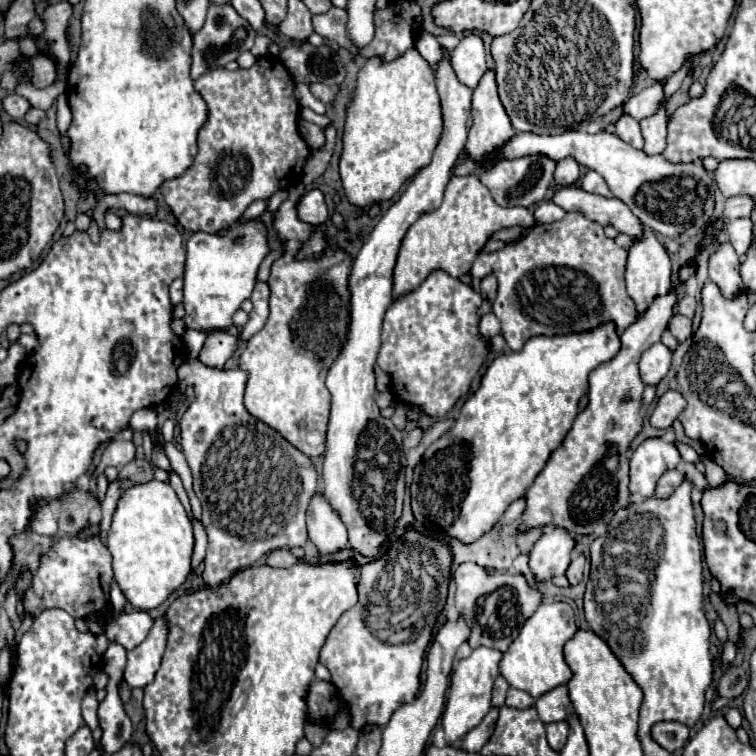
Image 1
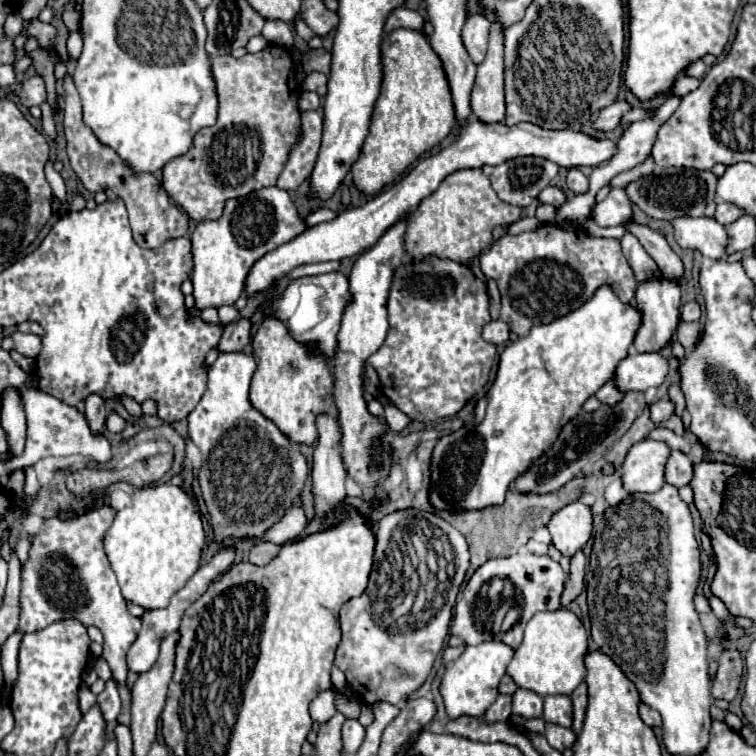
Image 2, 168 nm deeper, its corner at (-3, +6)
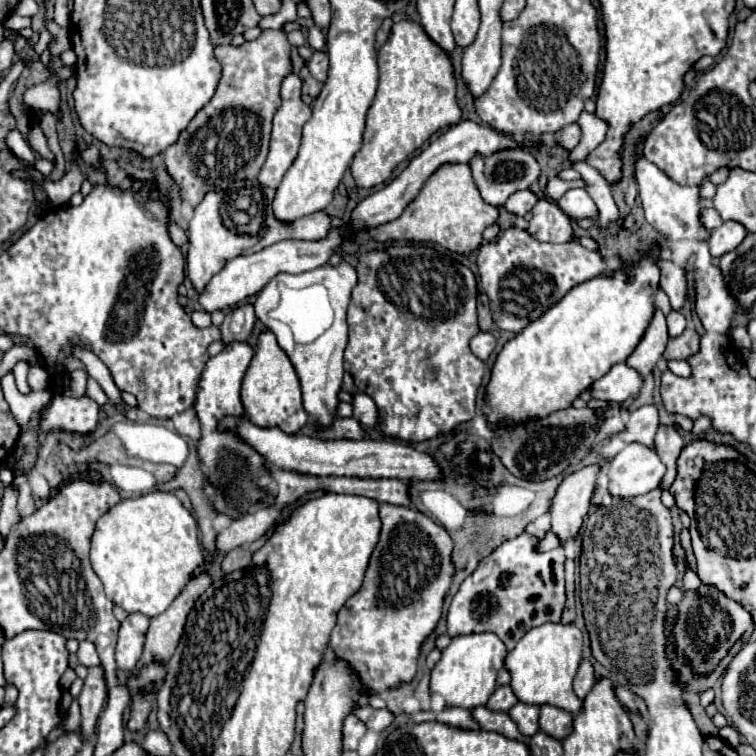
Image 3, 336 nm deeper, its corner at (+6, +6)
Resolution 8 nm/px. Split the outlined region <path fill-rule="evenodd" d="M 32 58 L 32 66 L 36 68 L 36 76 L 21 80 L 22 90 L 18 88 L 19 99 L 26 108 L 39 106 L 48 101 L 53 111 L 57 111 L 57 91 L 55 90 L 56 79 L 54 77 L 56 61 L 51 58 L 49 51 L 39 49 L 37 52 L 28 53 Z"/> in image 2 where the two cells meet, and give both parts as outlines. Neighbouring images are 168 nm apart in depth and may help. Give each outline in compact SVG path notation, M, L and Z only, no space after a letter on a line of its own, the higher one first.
M39 49L34 53L28 53L27 56L32 58L32 66L44 78L48 104L53 108L53 111L57 111L59 108L57 104L57 91L55 90L57 80L54 77L56 61L51 58L49 51L43 49Z
M36 74L32 78L21 80L22 90L18 88L19 99L26 108L39 106L42 102L47 101L47 90L45 88L44 78L41 74Z

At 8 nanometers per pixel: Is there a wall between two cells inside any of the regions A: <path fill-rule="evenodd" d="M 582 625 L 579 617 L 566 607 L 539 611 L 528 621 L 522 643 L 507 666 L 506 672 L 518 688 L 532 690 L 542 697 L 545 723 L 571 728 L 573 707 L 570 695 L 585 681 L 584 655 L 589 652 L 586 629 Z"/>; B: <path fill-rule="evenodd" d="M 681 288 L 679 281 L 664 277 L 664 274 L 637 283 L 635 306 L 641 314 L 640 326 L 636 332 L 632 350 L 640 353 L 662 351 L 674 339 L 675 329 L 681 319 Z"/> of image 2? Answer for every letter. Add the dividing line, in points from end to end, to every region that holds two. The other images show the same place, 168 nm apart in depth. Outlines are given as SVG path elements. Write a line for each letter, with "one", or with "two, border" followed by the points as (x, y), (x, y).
A: two, border (569, 696), (563, 693), (555, 693), (547, 695), (543, 699)
B: one

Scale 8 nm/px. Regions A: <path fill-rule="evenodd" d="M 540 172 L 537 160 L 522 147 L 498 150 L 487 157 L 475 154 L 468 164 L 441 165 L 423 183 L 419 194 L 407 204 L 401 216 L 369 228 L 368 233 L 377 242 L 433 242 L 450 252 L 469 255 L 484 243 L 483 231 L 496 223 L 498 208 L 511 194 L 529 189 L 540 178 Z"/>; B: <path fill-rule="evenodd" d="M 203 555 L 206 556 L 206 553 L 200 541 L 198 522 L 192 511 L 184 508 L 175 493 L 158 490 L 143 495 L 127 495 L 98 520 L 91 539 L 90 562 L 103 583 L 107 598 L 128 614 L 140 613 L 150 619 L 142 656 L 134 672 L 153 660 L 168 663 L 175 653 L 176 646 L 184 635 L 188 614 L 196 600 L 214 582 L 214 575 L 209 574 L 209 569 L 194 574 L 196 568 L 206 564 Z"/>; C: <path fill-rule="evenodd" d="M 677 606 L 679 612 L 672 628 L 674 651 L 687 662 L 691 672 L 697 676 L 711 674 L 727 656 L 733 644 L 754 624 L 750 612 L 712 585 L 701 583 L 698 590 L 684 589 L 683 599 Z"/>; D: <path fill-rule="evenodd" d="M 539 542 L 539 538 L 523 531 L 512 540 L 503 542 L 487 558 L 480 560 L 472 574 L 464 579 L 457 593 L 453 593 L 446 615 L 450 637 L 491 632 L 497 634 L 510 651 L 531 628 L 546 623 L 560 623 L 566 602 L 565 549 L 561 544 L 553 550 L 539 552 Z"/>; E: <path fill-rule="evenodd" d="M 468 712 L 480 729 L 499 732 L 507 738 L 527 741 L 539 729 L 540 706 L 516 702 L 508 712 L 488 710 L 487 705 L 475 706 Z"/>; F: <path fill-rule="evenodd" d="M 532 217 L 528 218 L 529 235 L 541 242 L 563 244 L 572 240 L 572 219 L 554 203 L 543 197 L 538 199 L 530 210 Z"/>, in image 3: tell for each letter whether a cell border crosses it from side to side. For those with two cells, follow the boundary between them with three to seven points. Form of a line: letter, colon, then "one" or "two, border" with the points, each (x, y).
A: two, border (469, 163), (468, 166), (478, 193), (485, 201), (497, 208)
B: two, border (194, 574), (188, 579), (169, 605), (150, 619)
C: one
D: one
E: two, border (508, 712), (508, 716), (518, 732), (526, 740)
F: one

